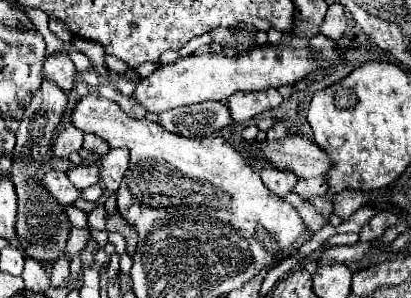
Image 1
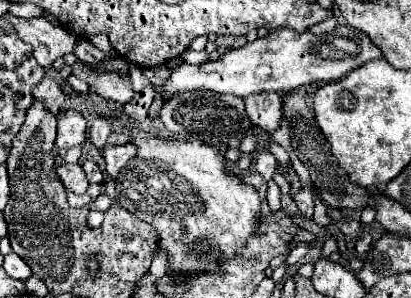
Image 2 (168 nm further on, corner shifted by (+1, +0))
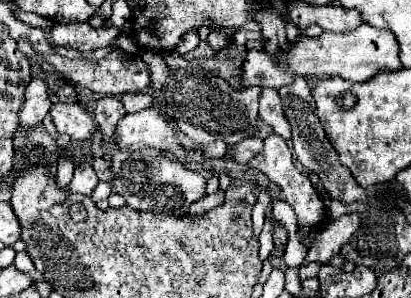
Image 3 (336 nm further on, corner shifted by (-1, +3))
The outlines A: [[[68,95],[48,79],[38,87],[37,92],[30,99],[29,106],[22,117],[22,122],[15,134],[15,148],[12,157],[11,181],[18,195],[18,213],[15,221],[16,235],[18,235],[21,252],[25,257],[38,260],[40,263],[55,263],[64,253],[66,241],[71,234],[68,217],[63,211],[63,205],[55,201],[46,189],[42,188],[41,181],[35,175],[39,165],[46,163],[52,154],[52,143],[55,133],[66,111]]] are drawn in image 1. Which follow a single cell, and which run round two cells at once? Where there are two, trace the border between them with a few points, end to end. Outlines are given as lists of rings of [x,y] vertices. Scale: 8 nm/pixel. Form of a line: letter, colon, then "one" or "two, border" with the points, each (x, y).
A: one

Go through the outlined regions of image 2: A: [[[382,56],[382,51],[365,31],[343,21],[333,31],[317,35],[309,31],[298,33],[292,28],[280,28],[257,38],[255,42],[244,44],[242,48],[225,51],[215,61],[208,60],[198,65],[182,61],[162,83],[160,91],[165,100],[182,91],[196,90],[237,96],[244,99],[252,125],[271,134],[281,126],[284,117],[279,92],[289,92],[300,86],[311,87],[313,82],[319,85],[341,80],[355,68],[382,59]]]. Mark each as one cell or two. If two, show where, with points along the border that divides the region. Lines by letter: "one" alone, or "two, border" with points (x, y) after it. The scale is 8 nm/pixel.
A: two, border (277, 93), (271, 90), (261, 91), (250, 93), (243, 98)

